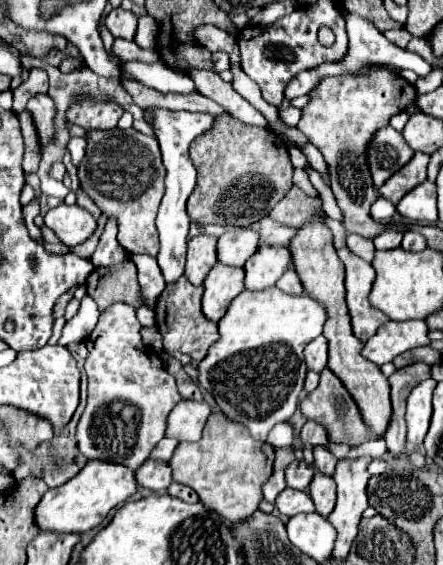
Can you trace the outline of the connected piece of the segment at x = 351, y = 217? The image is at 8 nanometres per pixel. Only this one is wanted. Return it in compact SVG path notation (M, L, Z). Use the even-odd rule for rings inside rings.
M379 67L365 75L357 73L321 79L311 93L311 101L303 107L303 117L297 123L297 129L323 153L329 165L331 189L343 211L343 227L347 235L357 233L365 239L375 239L379 233L387 231L387 225L377 223L371 217L371 199L367 201L365 195L357 195L357 187L373 187L369 169L365 169L365 145L377 129L389 125L391 115L405 111L413 103L415 87L401 75Z

